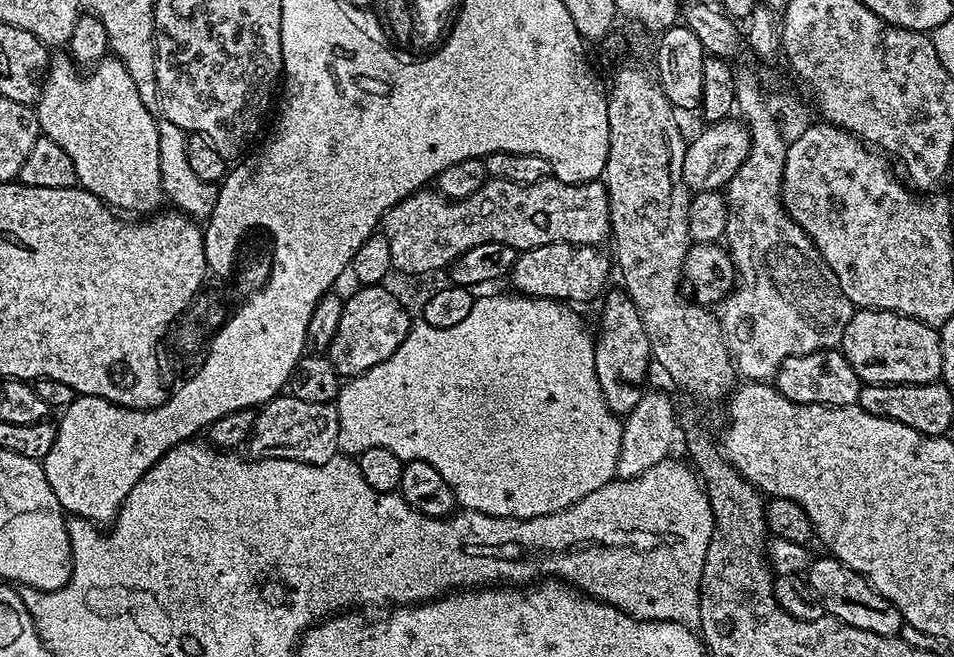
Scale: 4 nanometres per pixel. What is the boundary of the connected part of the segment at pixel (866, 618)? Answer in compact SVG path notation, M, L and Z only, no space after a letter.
M824 554L821 560L820 557L813 559L806 575L808 585L814 590L814 594L818 594L827 615L846 622L846 626L858 626L858 630L870 630L883 636L899 636L900 628L905 623L894 602L882 598L882 594L874 590L872 583L862 574L850 570L850 566Z

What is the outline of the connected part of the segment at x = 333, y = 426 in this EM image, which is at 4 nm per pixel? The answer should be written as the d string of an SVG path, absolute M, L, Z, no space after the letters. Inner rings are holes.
M290 394L275 396L256 413L251 436L246 441L251 455L266 460L293 460L325 464L338 454L338 410L335 403L302 402Z

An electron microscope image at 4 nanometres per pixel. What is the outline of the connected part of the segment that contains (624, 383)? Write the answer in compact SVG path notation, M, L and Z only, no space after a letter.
M620 290L610 292L603 297L600 337L597 335L594 340L594 370L598 374L598 386L604 395L604 401L616 416L623 418L630 414L630 410L634 410L634 406L638 406L638 398L644 396L643 384L648 376L648 364L653 363L652 347L646 338L642 318L631 298Z

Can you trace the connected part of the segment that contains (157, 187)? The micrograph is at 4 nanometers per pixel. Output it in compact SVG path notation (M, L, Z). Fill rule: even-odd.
M53 55L49 59L44 82L40 85L40 94L36 97L34 111L42 135L50 138L50 142L57 146L62 146L66 154L70 154L70 162L74 162L77 185L94 194L103 204L120 214L155 213L161 207L165 194L162 190L162 174L156 161L158 126L153 109L144 105L138 94L138 86L134 86L134 78L130 78L126 66L122 66L120 60L101 58L83 76L80 73L83 71L77 67L71 55L63 55Z

